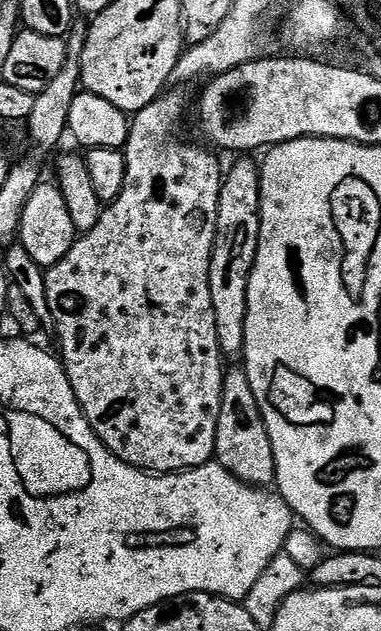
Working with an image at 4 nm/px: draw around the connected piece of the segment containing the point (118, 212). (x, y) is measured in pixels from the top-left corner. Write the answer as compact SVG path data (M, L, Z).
M179 89L171 90L160 95L158 99L154 99L149 105L145 105L145 109L134 112L133 118L130 120L127 144L122 148L127 172L125 173L125 185L121 189L118 199L110 200L103 208L101 221L99 221L93 229L89 229L85 233L80 234L78 238L76 238L75 244L69 249L69 253L65 253L65 257L61 257L61 261L57 261L57 265L48 267L45 271L45 292L48 294L49 309L52 311L53 319L55 321L53 333L59 337L60 352L58 351L58 354L61 356L61 362L65 369L65 373L69 377L69 385L73 385L73 393L77 397L77 401L81 405L81 409L85 413L89 425L95 430L99 440L101 440L118 459L125 461L134 467L139 467L143 471L152 473L187 471L190 467L200 467L215 459L217 417L221 417L221 393L223 392L223 376L225 374L225 366L223 367L223 363L225 364L225 356L221 348L219 348L219 342L217 341L217 317L213 317L213 297L209 293L209 265L211 264L211 258L213 257L213 241L215 240L215 234L217 233L217 201L219 200L219 194L221 193L221 185L223 184L225 171L222 166L219 168L219 159L215 156L218 154L216 154L214 150L208 149L206 146L203 146L204 148L198 147L195 143L186 143L185 140L178 139L178 137L175 136L181 134L183 131L183 106L186 105L187 99L179 92Z

